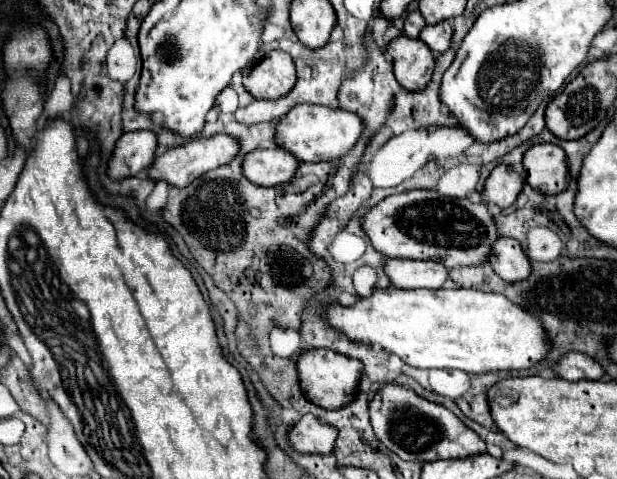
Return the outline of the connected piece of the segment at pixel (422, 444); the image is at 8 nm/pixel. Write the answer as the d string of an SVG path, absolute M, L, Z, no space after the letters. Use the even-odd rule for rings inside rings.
M387 384L373 396L369 410L377 440L391 452L395 452L401 460L435 462L443 458L465 458L487 450L485 442L471 428L467 428L453 412L449 412L441 404L417 396L409 388Z

